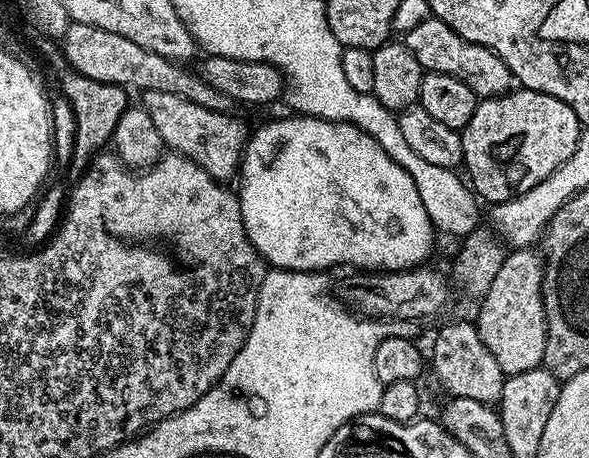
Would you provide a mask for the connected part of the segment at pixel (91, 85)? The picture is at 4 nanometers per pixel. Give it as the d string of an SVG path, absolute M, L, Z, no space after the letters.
M51 53L49 58L51 68L58 70L58 82L62 85L62 90L66 93L71 108L74 109L74 166L75 171L81 172L86 169L90 159L105 147L102 145L113 139L116 124L128 105L127 91L121 86L92 80L76 72L61 53Z

